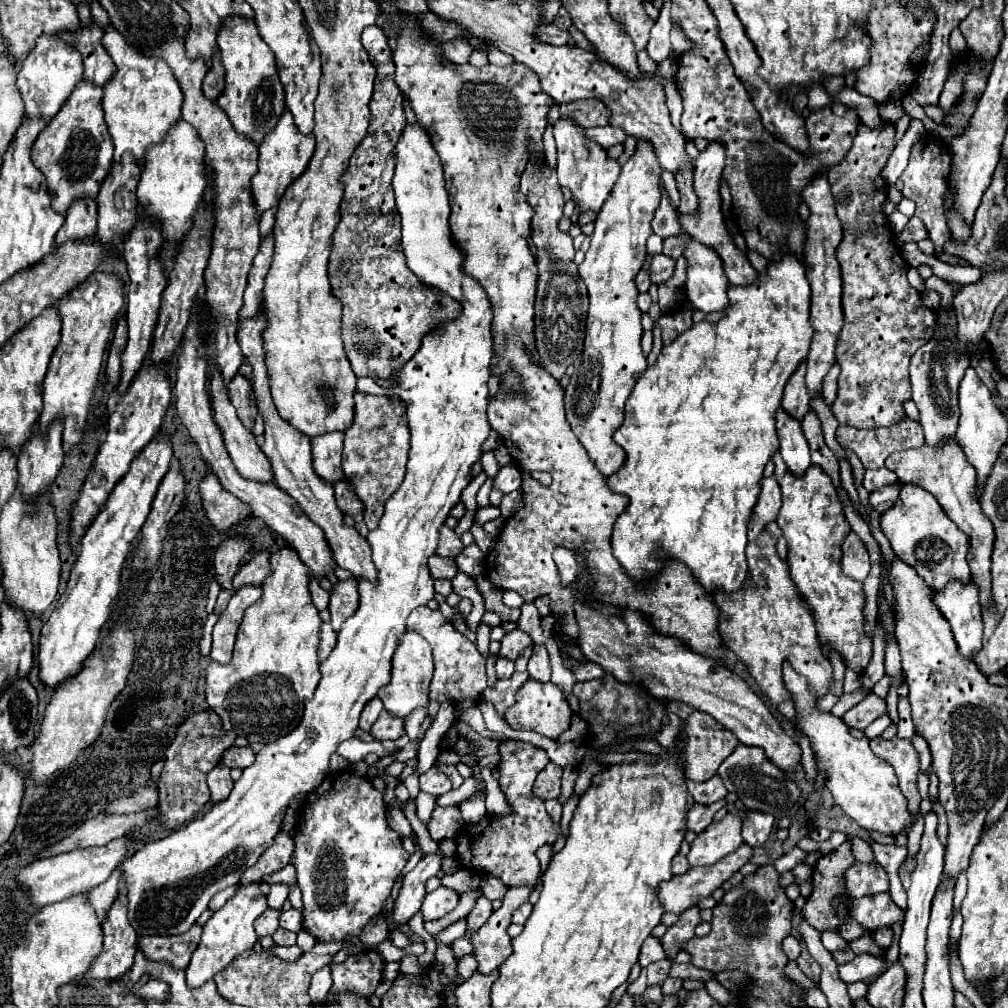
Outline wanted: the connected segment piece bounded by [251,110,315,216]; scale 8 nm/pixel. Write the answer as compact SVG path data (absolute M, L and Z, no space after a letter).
M285 110L277 122L277 128L261 144L259 172L251 180L251 192L253 192L253 200L255 200L255 210L259 216L265 210L275 208L279 204L287 186L295 178L299 178L303 174L303 170L307 168L307 162L309 162L313 150L315 150L315 136L313 134L309 134L309 136L301 134L293 122L293 116L289 114L289 110Z

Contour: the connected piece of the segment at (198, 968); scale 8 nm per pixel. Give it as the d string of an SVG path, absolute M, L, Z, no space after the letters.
M259 884L241 886L241 890L233 898L229 898L227 904L205 922L201 942L199 942L197 950L193 952L191 962L187 966L187 984L189 986L203 986L217 972L225 970L225 966L229 966L229 962L233 962L233 958L251 950L257 942L253 922L259 914L263 914L265 908L267 908L267 900L265 900L265 894L259 890Z

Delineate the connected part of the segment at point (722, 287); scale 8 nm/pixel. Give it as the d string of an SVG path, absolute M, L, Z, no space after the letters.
M691 240L685 246L683 256L687 258L687 282L685 290L697 310L711 314L729 308L729 280L717 252L703 246L697 240Z

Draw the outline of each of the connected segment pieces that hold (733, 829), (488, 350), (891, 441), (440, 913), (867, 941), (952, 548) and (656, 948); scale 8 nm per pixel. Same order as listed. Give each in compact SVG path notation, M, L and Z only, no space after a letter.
M727 814L721 822L711 824L705 832L697 834L690 844L687 860L691 866L710 866L737 850L741 844L741 820Z
M419 124L405 126L403 136L397 142L397 166L393 176L393 190L395 190L395 204L401 216L401 246L407 256L407 266L411 272L421 278L431 288L437 288L451 298L459 300L463 310L461 316L449 322L441 322L437 330L431 330L417 354L401 368L397 376L397 384L381 386L373 378L363 376L357 380L357 390L367 394L381 394L381 396L397 396L403 400L407 410L407 424L411 430L411 450L407 462L407 474L399 490L385 502L385 514L375 530L369 532L367 540L373 548L373 562L379 572L379 584L371 584L367 580L359 580L359 608L357 612L343 622L339 640L335 650L329 658L321 664L321 680L315 690L315 696L305 702L303 718L299 726L289 732L287 736L277 738L271 744L265 744L257 752L257 760L243 770L243 776L235 782L227 800L213 804L213 808L197 818L187 822L183 828L171 832L163 840L149 842L147 846L139 848L137 854L125 858L117 870L109 876L107 882L95 886L87 892L87 902L93 906L99 924L105 922L105 914L109 906L117 900L119 894L119 880L125 878L128 898L128 919L138 935L177 935L183 934L191 928L191 924L207 910L207 904L213 894L219 890L233 886L239 882L241 874L251 868L259 856L273 844L277 832L281 832L281 824L285 818L285 810L289 802L299 792L313 792L329 774L329 756L337 750L343 740L353 738L353 730L357 728L359 714L367 700L377 696L379 688L385 686L391 678L391 658L399 646L401 636L405 634L405 620L407 616L421 604L427 604L433 598L433 578L427 570L427 558L437 550L439 544L439 530L445 524L453 506L461 500L461 492L471 482L471 466L481 458L481 446L491 432L487 420L487 404L489 404L489 390L487 382L491 378L491 358L493 358L493 312L491 302L481 284L475 278L469 278L461 270L461 262L465 260L465 252L453 242L451 228L449 228L449 196L445 190L443 166L439 162L437 152L431 146L429 136Z
M905 416L897 424L893 424L889 428L877 428L877 430L861 430L861 428L853 428L853 426L839 426L837 428L837 442L859 456L859 460L865 466L863 486L865 486L867 492L873 492L875 488L881 488L881 486L887 486L887 484L895 482L893 480L893 472L889 468L885 468L885 458L891 452L895 452L895 450L923 446L925 444L925 436L923 436L921 424L917 420L911 420L909 416Z
M439 886L435 892L425 894L421 912L423 912L425 920L437 920L437 918L443 918L445 914L449 914L457 904L459 904L459 894L451 888Z
M861 936L861 938L855 938L853 942L849 942L849 946L851 946L851 950L855 952L855 954L875 954L875 956L881 956L883 954L883 950L877 946L877 944L873 944L873 940L871 940L871 936Z
M905 484L899 492L899 500L895 502L895 506L881 514L881 530L889 538L893 552L903 562L911 564L933 592L945 588L945 584L951 580L971 580L965 560L969 550L969 538L947 518L939 502L927 490Z
M649 936L645 942L643 942L643 948L641 948L641 954L639 954L639 964L641 966L649 966L651 962L659 962L665 958L665 952L663 952L663 946L659 942L659 938L655 936Z

